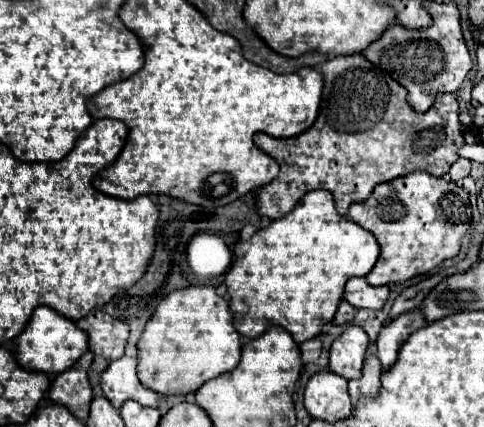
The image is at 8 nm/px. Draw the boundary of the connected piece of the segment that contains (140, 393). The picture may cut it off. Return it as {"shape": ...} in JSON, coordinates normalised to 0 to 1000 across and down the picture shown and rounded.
{"shape":[[[262,831],[233,845],[213,869],[209,906],[213,906],[213,925],[229,939],[238,958],[246,958],[262,934],[329,958],[333,939],[345,934],[341,925],[295,906],[295,897],[283,883],[283,836],[262,836]]]}

